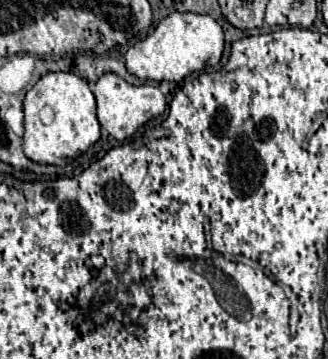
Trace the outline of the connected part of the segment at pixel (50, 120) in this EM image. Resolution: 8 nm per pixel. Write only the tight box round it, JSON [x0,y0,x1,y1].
[22,73,100,165]

